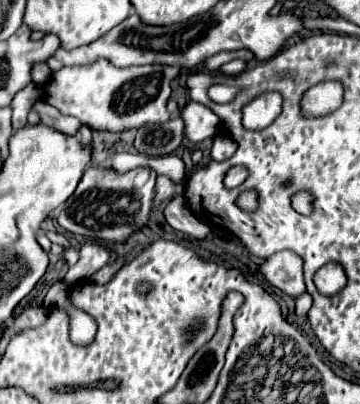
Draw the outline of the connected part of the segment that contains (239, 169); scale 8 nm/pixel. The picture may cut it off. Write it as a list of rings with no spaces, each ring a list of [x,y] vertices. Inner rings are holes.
[[[234,166],[226,173],[223,183],[224,185],[231,189],[239,186],[246,180],[248,176],[248,171],[242,166]]]

